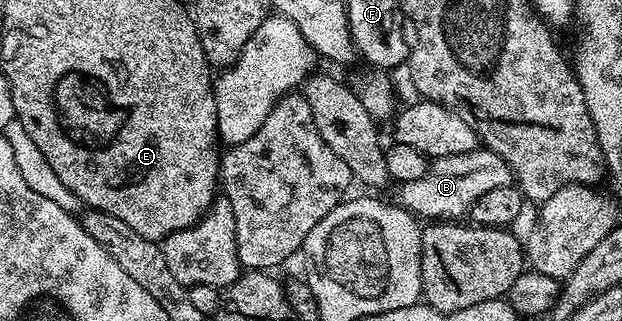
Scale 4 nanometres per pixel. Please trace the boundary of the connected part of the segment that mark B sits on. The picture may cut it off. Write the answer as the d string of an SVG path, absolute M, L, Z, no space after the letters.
M478 146L466 154L450 154L435 157L429 163L426 174L418 182L396 184L395 203L417 218L428 222L456 222L467 217L470 206L489 190L512 184L514 180L510 166L489 148Z

